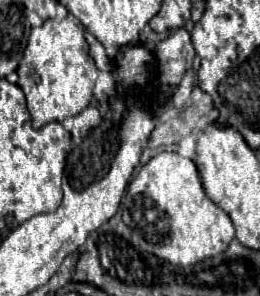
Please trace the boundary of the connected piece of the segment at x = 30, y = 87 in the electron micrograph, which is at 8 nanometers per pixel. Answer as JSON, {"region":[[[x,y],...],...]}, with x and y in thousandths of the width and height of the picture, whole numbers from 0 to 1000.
{"region":[[[288,61],[181,68],[158,95],[119,101],[65,250],[135,439],[181,412],[235,412],[265,392],[288,392],[342,358],[381,236],[342,189],[342,155],[319,115],[327,101]]]}

